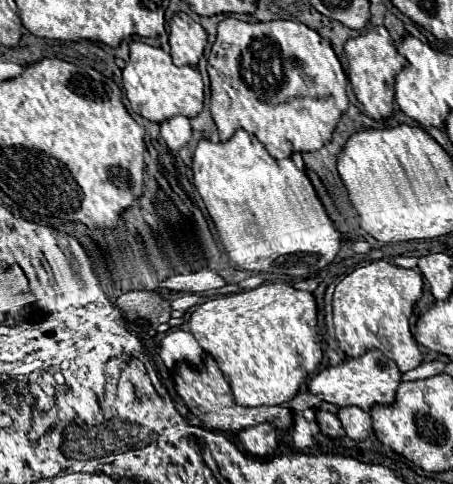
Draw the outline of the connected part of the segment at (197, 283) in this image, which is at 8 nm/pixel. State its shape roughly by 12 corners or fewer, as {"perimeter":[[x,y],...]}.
{"perimeter":[[205,267],[193,274],[171,276],[161,286],[199,294],[225,286],[217,272]]}

